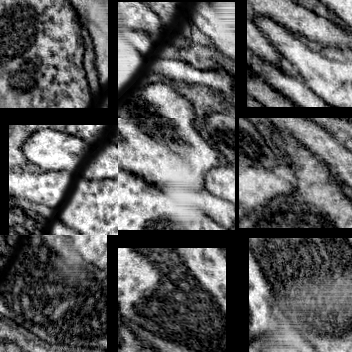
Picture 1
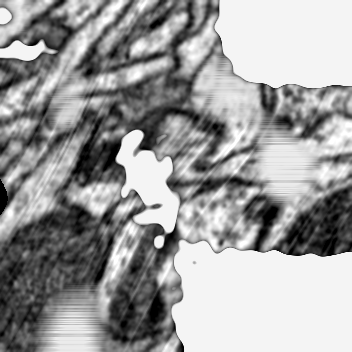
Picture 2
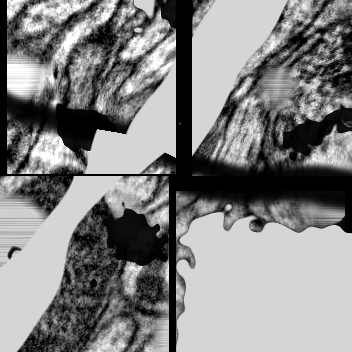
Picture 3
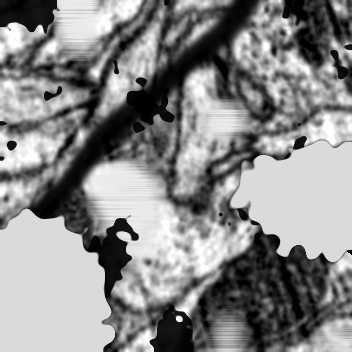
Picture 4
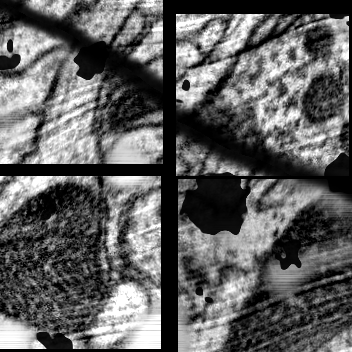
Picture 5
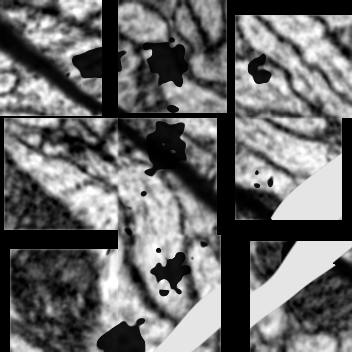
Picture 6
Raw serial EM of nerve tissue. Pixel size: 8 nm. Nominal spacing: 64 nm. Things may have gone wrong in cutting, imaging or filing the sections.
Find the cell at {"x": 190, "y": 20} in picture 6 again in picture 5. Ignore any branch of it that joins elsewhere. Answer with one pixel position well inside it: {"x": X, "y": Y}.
{"x": 135, "y": 25}

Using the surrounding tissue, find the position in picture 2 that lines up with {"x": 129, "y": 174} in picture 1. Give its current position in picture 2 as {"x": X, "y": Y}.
{"x": 203, "y": 188}

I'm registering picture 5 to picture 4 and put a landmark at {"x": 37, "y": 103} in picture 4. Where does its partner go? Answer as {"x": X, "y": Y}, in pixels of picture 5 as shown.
{"x": 22, "y": 44}

